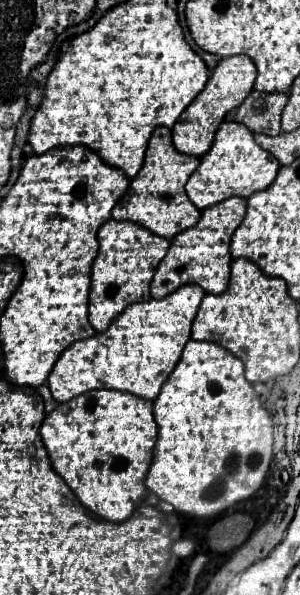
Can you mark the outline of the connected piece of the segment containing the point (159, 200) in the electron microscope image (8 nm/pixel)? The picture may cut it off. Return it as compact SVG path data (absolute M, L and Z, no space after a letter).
M156 127L148 141L144 165L130 181L130 187L126 189L122 199L112 209L112 217L118 221L134 221L164 239L172 239L180 231L196 225L196 221L200 219L200 211L186 197L184 185L196 171L198 161L198 157L184 155L174 149L168 127Z

